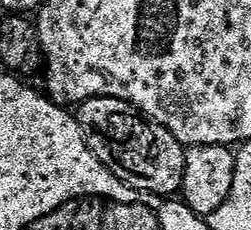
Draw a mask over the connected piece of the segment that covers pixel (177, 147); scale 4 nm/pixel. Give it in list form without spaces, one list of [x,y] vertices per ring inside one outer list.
[[[94,96],[84,100],[76,108],[76,119],[86,145],[92,150],[94,157],[112,173],[120,182],[138,192],[149,192],[151,196],[173,197],[182,187],[184,178],[184,162],[186,161],[186,148],[182,141],[170,133],[169,128],[156,118],[146,115],[142,109],[126,100],[115,96]]]

